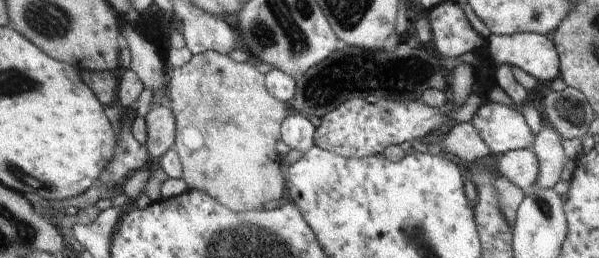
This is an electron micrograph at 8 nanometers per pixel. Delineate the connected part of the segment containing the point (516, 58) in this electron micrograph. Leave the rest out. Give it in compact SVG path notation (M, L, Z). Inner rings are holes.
M539 33L490 34L486 37L494 66L515 65L539 82L559 75L559 58L550 36Z

